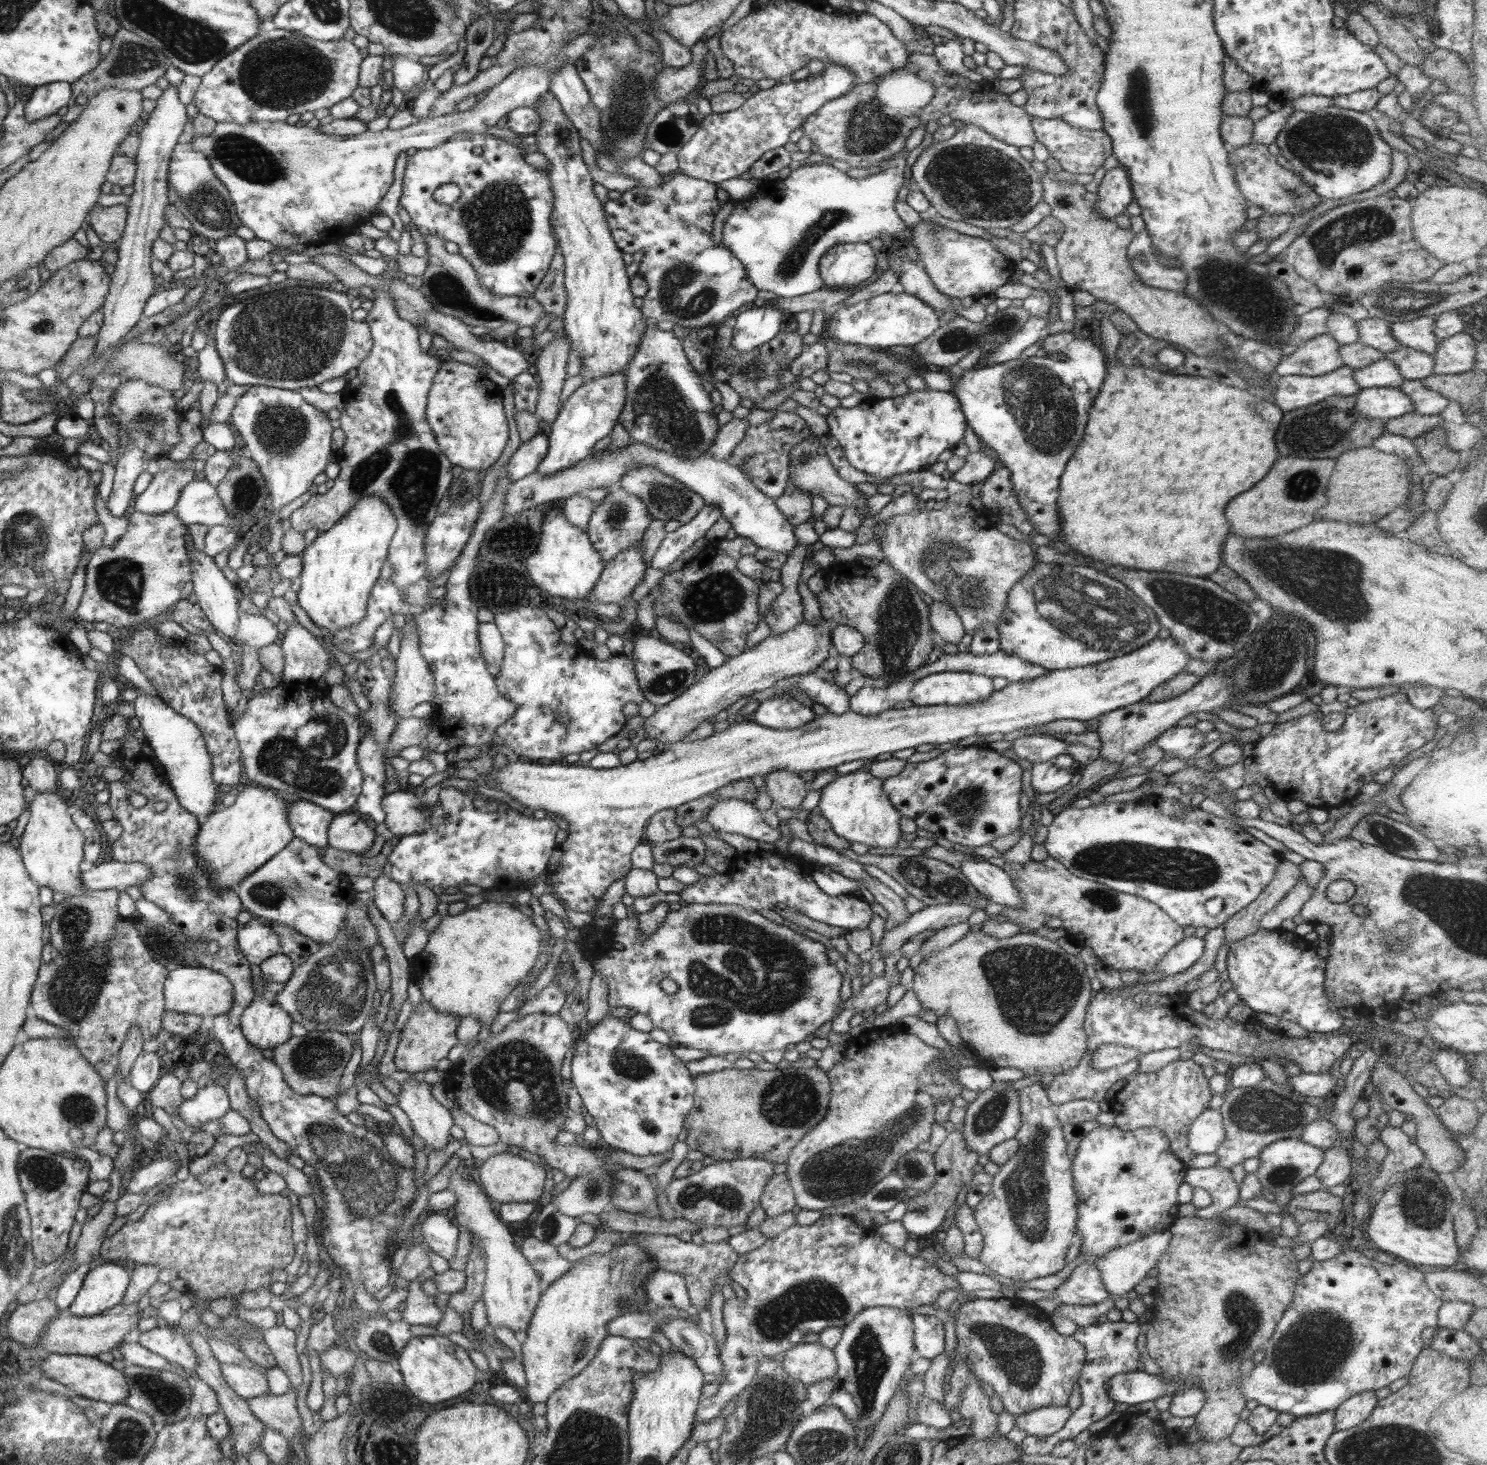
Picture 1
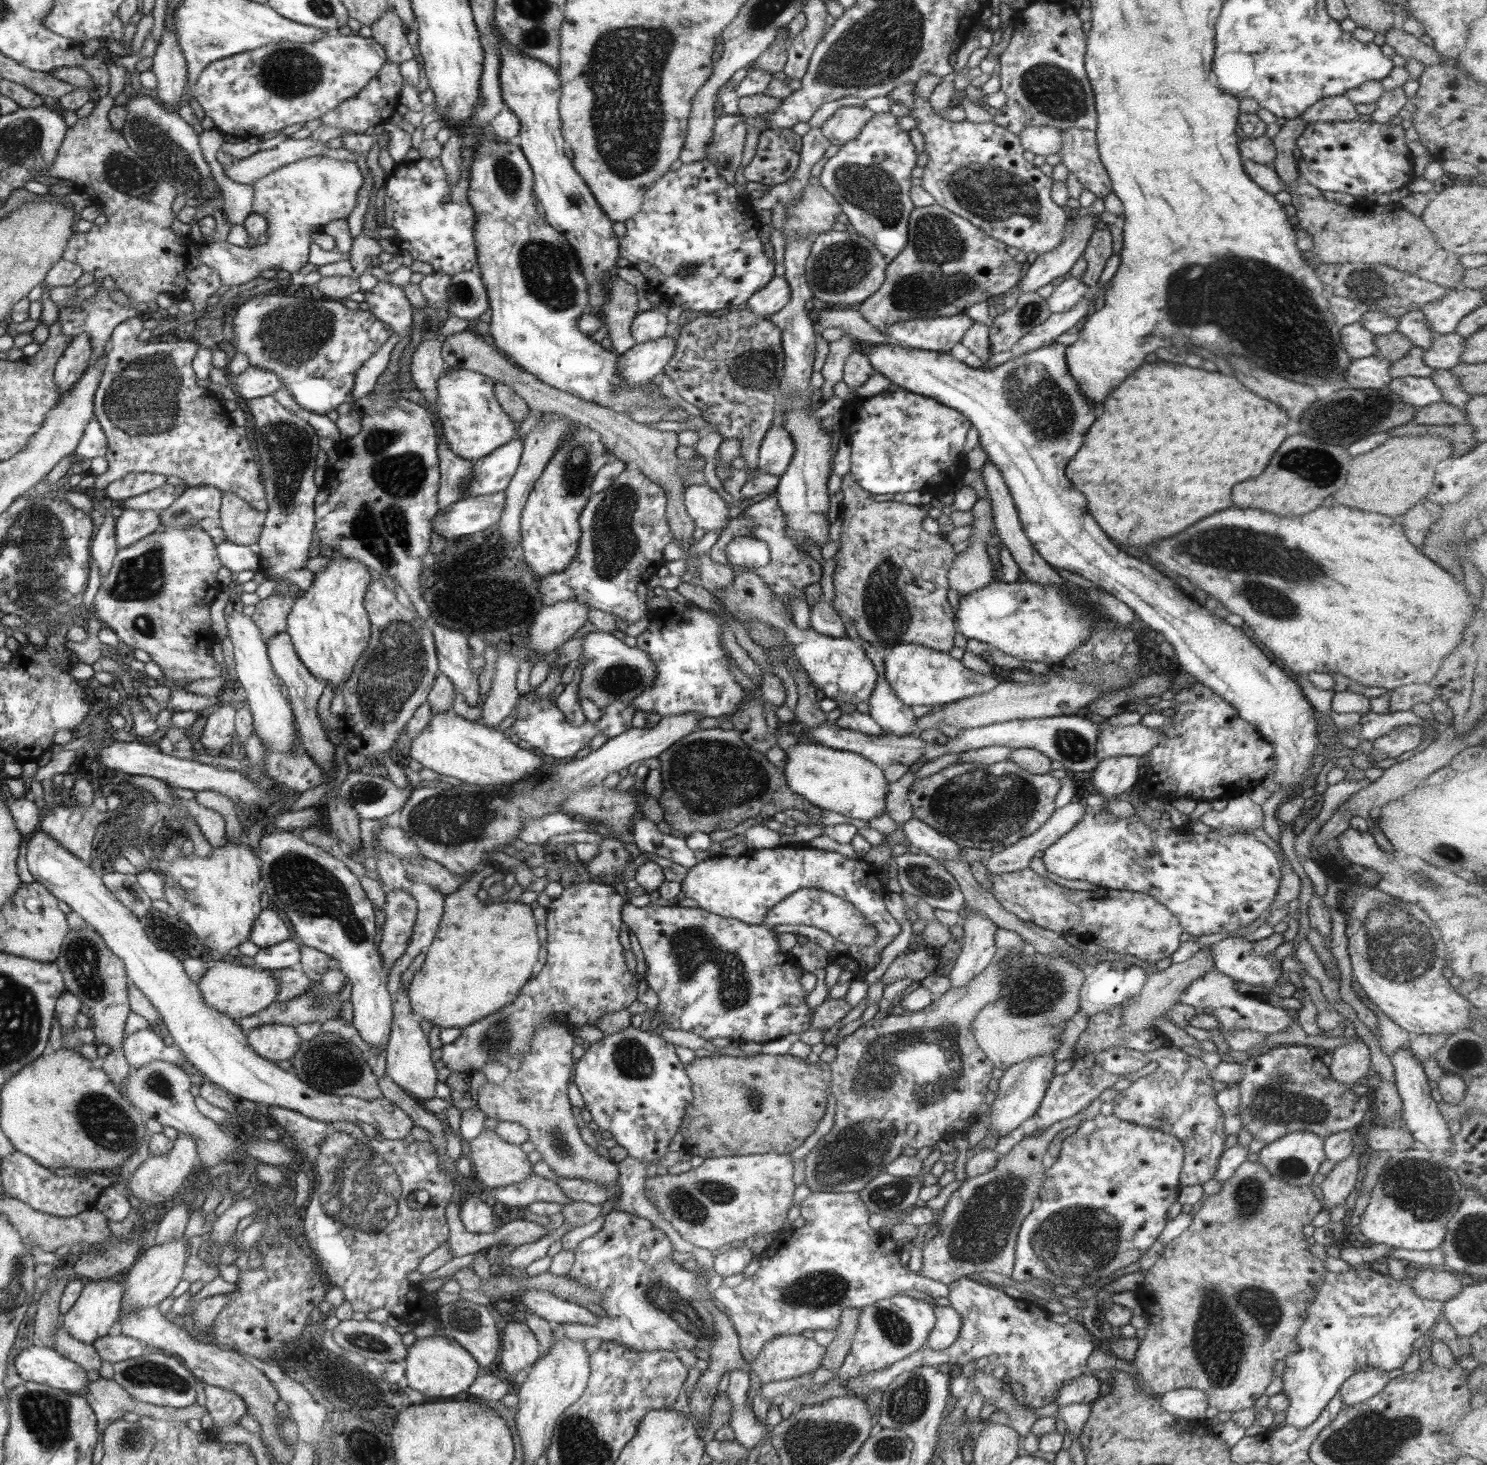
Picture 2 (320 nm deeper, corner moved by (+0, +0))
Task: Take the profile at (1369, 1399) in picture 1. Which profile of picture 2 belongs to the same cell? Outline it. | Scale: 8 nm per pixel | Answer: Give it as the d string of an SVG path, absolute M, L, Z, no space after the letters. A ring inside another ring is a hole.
M1364 1368L1348 1377L1339 1388L1338 1395L1345 1405L1352 1406L1376 1396L1387 1384L1388 1373L1376 1368Z

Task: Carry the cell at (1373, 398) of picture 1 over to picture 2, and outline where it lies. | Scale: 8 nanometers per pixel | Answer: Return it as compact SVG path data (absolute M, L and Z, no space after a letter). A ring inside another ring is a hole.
M1403 376L1393 378L1388 383L1388 390L1394 392L1404 404L1415 409L1434 405L1444 401L1442 392L1430 377Z

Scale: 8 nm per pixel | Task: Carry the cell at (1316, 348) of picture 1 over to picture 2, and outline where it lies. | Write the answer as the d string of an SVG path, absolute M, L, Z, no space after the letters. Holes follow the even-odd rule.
M1360 322L1340 327L1340 341L1342 341L1343 349L1348 352L1348 356L1352 360L1377 355L1374 335L1364 329Z

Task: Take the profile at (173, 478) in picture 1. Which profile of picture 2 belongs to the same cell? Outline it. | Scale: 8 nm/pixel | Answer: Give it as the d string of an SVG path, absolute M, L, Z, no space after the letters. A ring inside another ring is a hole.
M119 510L115 518L115 537L119 548L128 548L161 528L159 511Z

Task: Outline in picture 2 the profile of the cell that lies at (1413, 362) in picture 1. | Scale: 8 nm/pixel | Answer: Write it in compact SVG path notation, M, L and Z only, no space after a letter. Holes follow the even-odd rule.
M1437 334L1432 338L1432 347L1424 352L1424 364L1434 370L1450 371L1461 363L1464 344L1460 334Z

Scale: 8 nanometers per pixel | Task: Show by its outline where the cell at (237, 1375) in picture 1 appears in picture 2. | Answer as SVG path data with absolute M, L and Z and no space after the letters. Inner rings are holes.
M206 1385L205 1407L214 1418L215 1427L225 1427L235 1424L241 1417L247 1414L246 1403L231 1390L224 1390L214 1385Z

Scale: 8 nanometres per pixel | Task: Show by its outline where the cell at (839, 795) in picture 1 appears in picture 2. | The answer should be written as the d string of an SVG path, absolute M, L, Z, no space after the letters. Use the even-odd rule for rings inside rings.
M798 741L785 750L785 756L783 771L789 789L813 806L865 822L886 812L888 782L883 769L860 754L836 750L824 743Z

